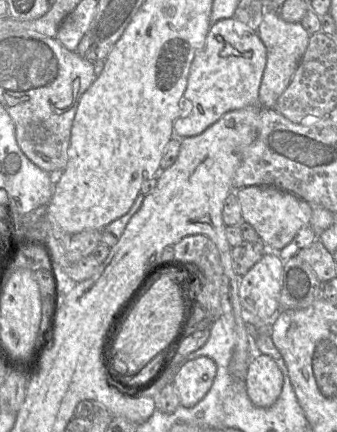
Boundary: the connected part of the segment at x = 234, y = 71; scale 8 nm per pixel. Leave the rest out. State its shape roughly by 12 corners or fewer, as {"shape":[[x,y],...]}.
{"shape":[[234,18],[190,67],[181,137],[259,104],[267,51]]}

